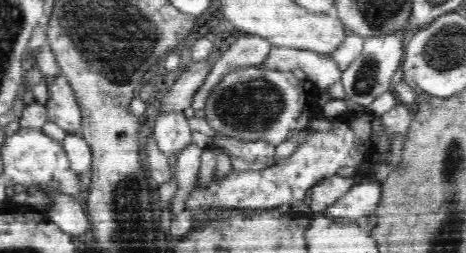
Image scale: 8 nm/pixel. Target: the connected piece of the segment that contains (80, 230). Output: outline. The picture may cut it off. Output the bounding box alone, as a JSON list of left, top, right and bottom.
[46,195,88,236]

